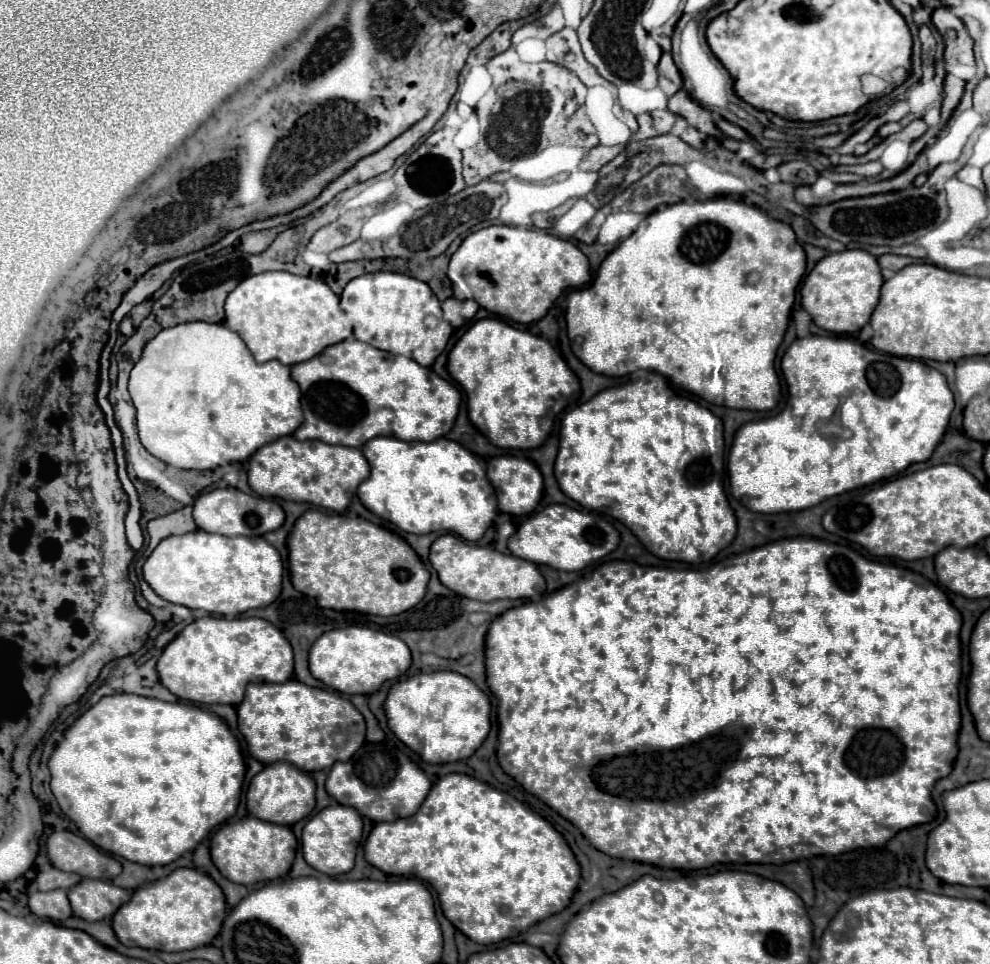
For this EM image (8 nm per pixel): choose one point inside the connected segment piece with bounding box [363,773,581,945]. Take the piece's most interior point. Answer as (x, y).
(500, 868)

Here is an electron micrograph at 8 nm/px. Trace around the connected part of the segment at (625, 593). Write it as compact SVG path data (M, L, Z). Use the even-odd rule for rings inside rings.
M813 537L781 539L775 543L757 547L757 549L749 549L735 557L727 557L725 561L715 563L713 567L703 569L703 571L641 567L633 561L607 561L601 567L597 567L591 573L591 577L583 577L571 585L565 585L565 587L557 589L555 593L545 595L541 601L511 607L491 623L491 627L487 631L487 641L485 641L485 667L487 667L487 685L499 701L497 759L499 759L501 769L507 775L511 775L519 785L523 785L523 789L527 789L529 793L539 797L543 803L547 803L551 809L555 809L561 817L571 821L595 849L611 855L611 857L651 863L651 865L669 867L669 869L707 869L717 863L780 865L783 862L807 859L807 857L815 857L815 855L839 855L839 853L853 851L853 849L885 845L893 837L893 833L913 827L913 825L929 823L935 819L937 807L931 799L931 789L937 779L947 777L953 769L953 761L957 757L957 733L959 733L959 725L961 725L959 691L957 691L959 677L961 677L959 629L961 629L961 613L949 603L947 595L939 587L935 587L929 579L925 579L923 575L913 573L909 569L899 569L895 565L885 565L885 563L877 563L877 561L873 563L849 547L825 543L825 541L819 541ZM681 791L683 791L683 797L695 795L693 809L681 807L681 803L679 803Z

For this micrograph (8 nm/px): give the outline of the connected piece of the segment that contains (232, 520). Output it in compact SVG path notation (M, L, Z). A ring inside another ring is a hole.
M225 487L225 489L213 489L207 493L201 493L195 499L193 507L193 519L199 529L207 533L219 533L219 535L265 535L269 531L275 531L283 525L285 513L279 507L279 503L271 499L263 499L257 495L247 495L235 487Z

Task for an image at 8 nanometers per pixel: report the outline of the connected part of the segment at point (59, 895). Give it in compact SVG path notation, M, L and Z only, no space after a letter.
M33 891L29 893L29 909L37 917L45 917L51 921L65 921L71 917L71 905L67 903L67 893L65 891Z

